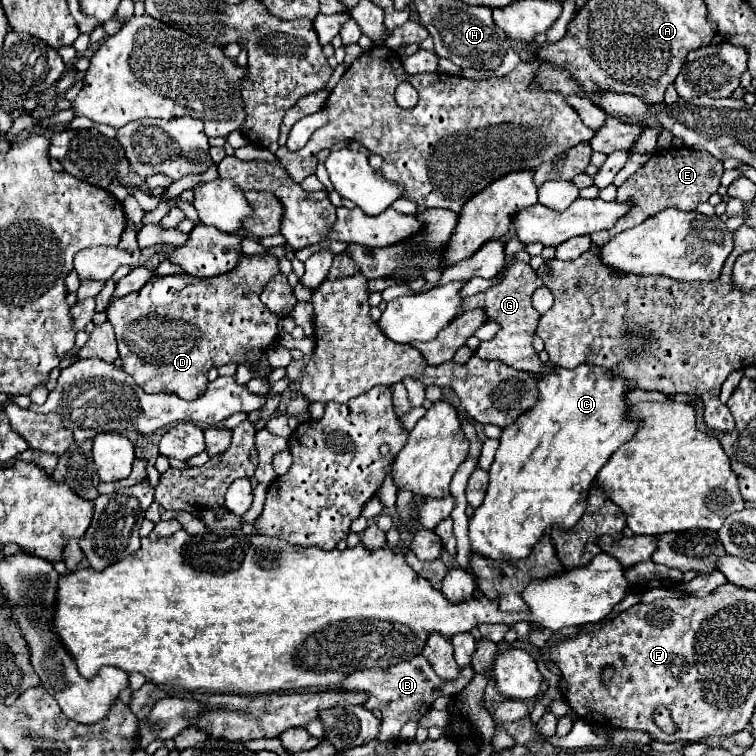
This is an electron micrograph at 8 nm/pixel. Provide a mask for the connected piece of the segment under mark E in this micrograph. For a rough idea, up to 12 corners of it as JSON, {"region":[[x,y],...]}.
{"region":[[667,149],[617,189],[631,211],[593,233],[601,247],[667,207],[695,211],[723,165],[707,151]]}

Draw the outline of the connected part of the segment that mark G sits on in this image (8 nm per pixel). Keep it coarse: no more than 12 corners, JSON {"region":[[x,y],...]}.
{"region":[[507,261],[501,281],[465,297],[501,327],[475,355],[515,369],[553,373],[531,345],[543,285],[529,263]]}

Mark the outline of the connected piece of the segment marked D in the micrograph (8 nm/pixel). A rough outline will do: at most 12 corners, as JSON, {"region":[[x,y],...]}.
{"region":[[273,255],[111,301],[123,369],[195,399],[207,371],[273,371]]}

